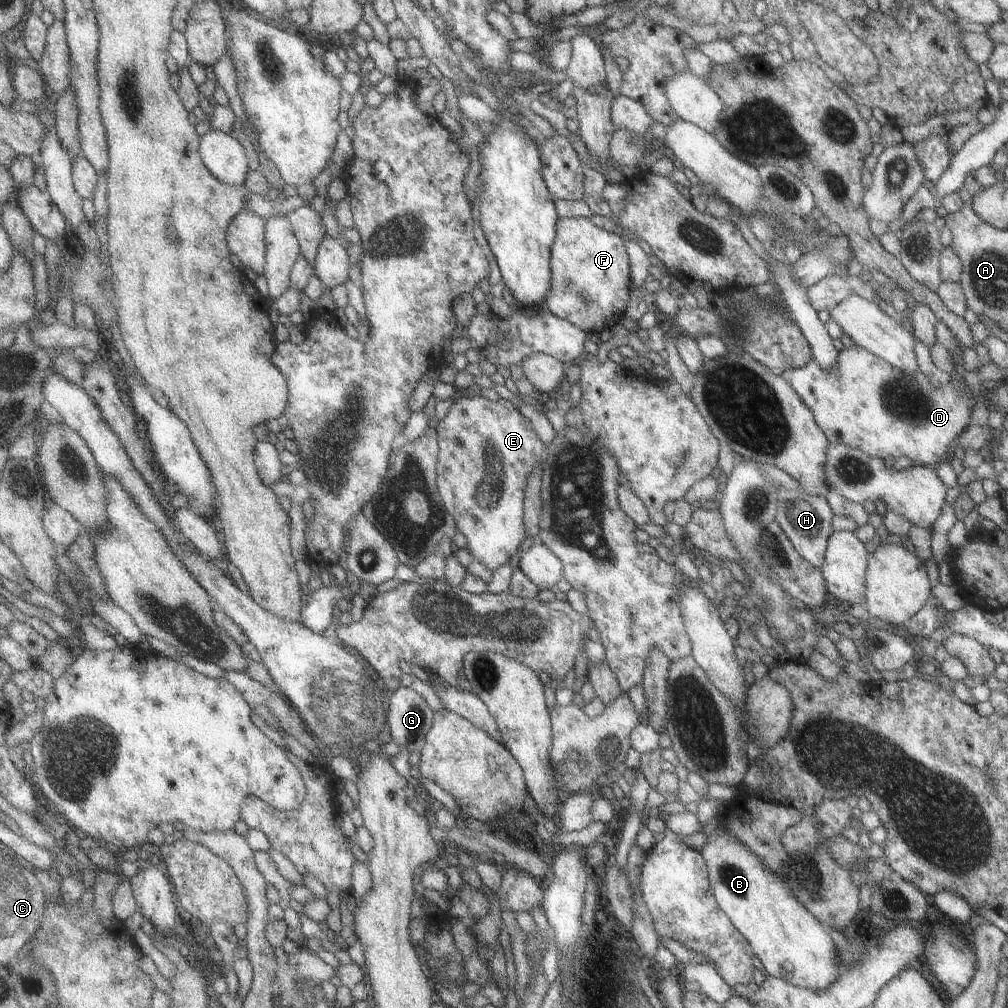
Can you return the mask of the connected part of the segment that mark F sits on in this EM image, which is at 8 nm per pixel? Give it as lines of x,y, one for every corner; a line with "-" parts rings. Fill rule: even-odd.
583,217
559,218
555,236
549,259
551,293
540,308
584,333
599,334
618,326
625,316
632,290
630,264
622,237
602,230

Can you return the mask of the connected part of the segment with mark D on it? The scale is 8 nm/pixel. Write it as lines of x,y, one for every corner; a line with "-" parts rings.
857,345
839,352
837,364
832,371
824,371
812,358
805,366
789,370
786,376
790,386
800,396
804,405
808,406
816,425
830,443
843,443
882,460
885,457
905,456
916,465
930,467
936,467
952,455
956,440
971,422
971,413
976,401
960,397
952,380
943,388
937,389
919,369
913,376
906,375

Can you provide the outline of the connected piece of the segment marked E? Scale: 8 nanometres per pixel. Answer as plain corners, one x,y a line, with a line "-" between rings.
468,396
468,398
459,397
455,405
451,408
449,414
444,418
444,420
439,422
437,426
439,432
439,440
441,445
441,456
439,459
439,470
438,479
439,492
444,500
447,510
451,512
452,516
456,518
459,524
459,530
468,539
468,550
470,554
477,560
480,564
484,565
488,570
495,571
498,566
510,562
511,558
514,557
520,545
527,538
526,528
524,527
523,520
523,499
525,498
525,487
528,474
533,470
537,463
542,462
544,457
544,450
546,445
539,440
537,435
534,433
533,429
530,428
530,422
514,408
513,404
502,398
493,402
484,398
483,396

